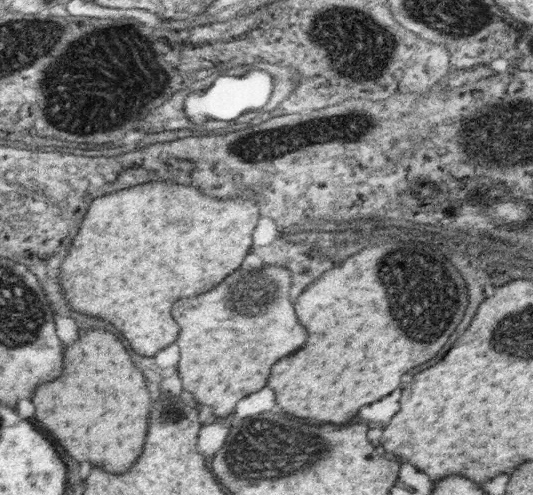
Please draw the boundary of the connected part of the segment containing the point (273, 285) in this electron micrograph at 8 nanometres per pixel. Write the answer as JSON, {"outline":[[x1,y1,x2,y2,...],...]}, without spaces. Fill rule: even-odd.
{"outline":[[264,265,256,272,242,271,240,267,208,295,180,299,174,317,182,325,178,345,182,347,180,377,184,387,192,391,202,405,218,405,214,411,220,417,228,417,234,411,232,405,236,405,240,397,264,389,272,365,302,349,306,341,306,331,298,323,292,297,294,275,290,275,288,269],[250,333,254,333,254,341,250,341]]}

